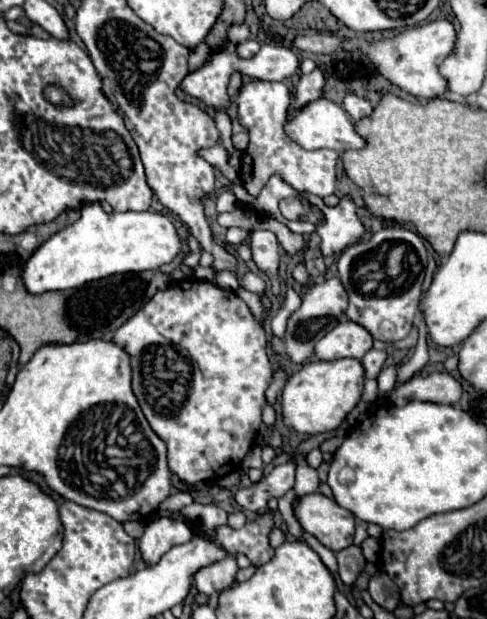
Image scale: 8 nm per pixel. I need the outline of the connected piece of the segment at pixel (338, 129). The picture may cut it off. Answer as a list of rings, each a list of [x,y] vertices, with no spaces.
[[[318,98],[308,102],[306,106],[302,106],[300,110],[292,112],[288,110],[288,120],[284,124],[284,132],[290,140],[294,140],[298,146],[306,148],[306,150],[316,150],[316,148],[332,148],[336,152],[344,152],[344,150],[352,150],[352,148],[364,148],[366,142],[364,138],[360,138],[354,132],[354,124],[348,118],[348,114],[344,112],[342,106],[326,100],[326,98]]]

